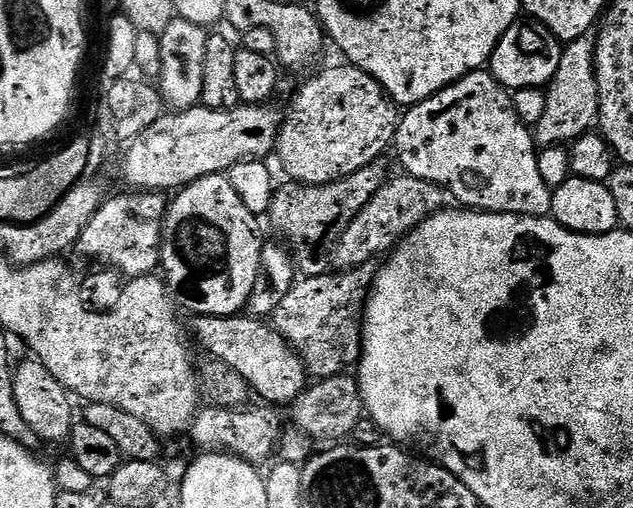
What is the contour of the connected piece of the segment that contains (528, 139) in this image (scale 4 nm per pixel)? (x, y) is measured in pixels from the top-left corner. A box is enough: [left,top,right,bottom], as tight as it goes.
[395,71,553,217]

